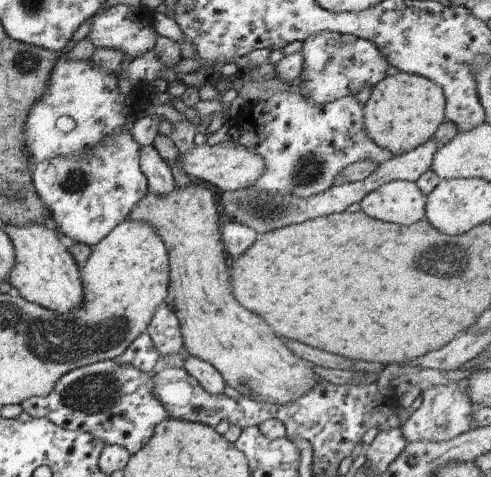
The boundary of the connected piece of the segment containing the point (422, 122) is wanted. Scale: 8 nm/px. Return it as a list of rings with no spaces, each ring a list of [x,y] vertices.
[[[399,72],[394,76],[384,78],[373,86],[370,98],[363,106],[364,128],[368,138],[371,138],[380,148],[386,148],[397,157],[431,139],[440,124],[444,122],[445,108],[445,96],[438,84],[418,75]]]

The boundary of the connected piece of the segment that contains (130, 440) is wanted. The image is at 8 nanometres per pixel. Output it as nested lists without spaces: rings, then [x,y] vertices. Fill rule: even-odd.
[[[114,359],[104,360],[67,372],[48,396],[30,397],[21,406],[32,418],[45,418],[68,430],[88,432],[104,445],[118,445],[136,454],[148,444],[156,426],[169,417],[154,396],[152,376],[153,371],[140,372],[128,364],[120,366]]]

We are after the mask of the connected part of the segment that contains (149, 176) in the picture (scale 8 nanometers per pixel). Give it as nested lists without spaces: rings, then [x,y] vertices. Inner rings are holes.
[[[153,144],[141,146],[140,168],[142,168],[142,174],[146,176],[149,192],[165,196],[176,188],[177,185],[174,182],[174,177],[172,177],[172,170],[165,160],[158,155],[158,151],[156,151]]]

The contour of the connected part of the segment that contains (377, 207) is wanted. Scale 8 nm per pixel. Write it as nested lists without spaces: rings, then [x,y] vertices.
[[[396,180],[369,192],[360,206],[370,218],[408,226],[426,218],[426,201],[416,182]]]

